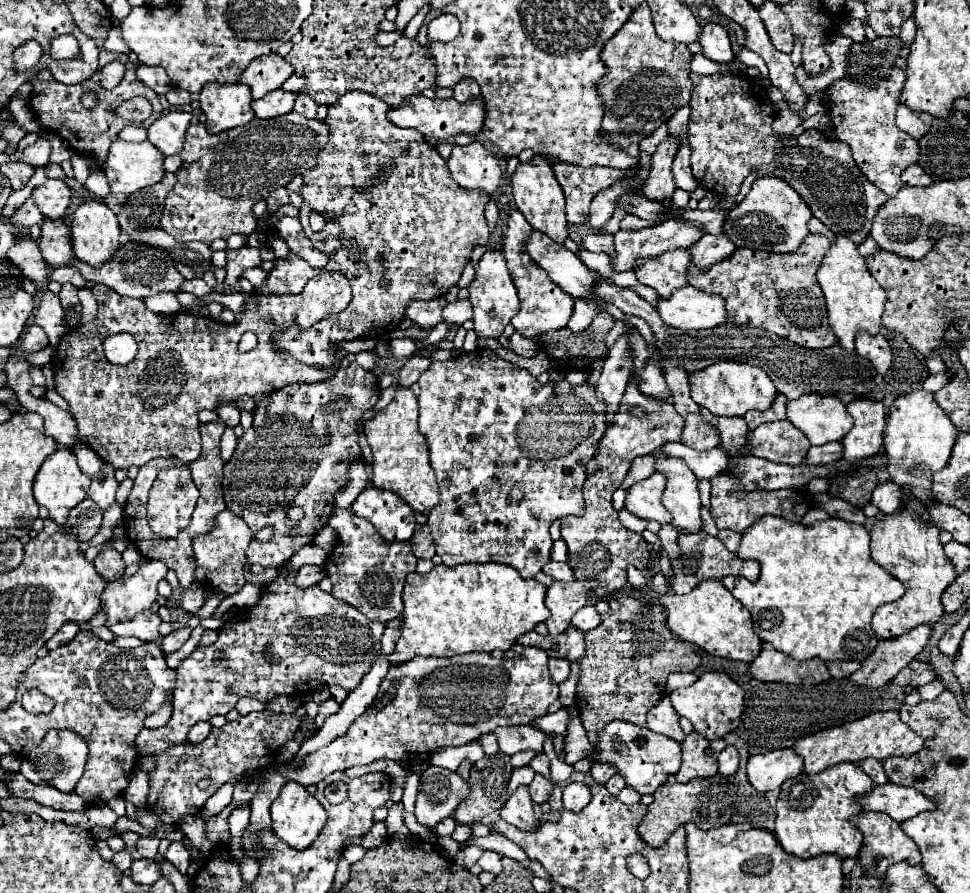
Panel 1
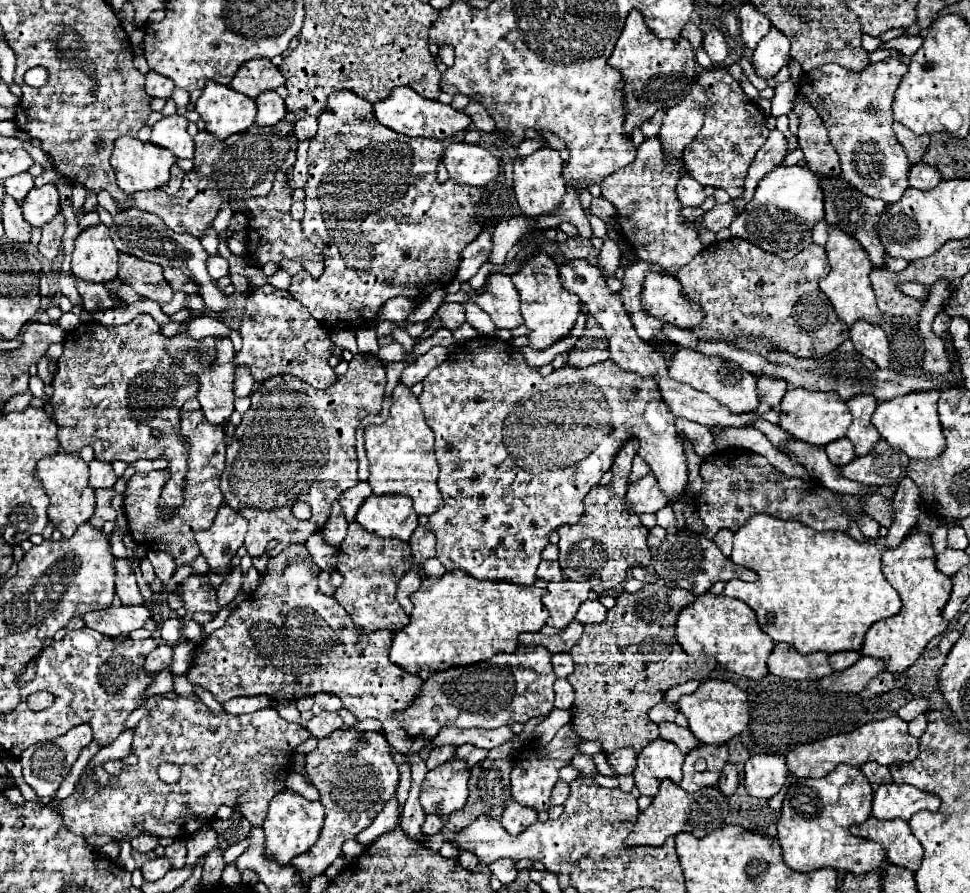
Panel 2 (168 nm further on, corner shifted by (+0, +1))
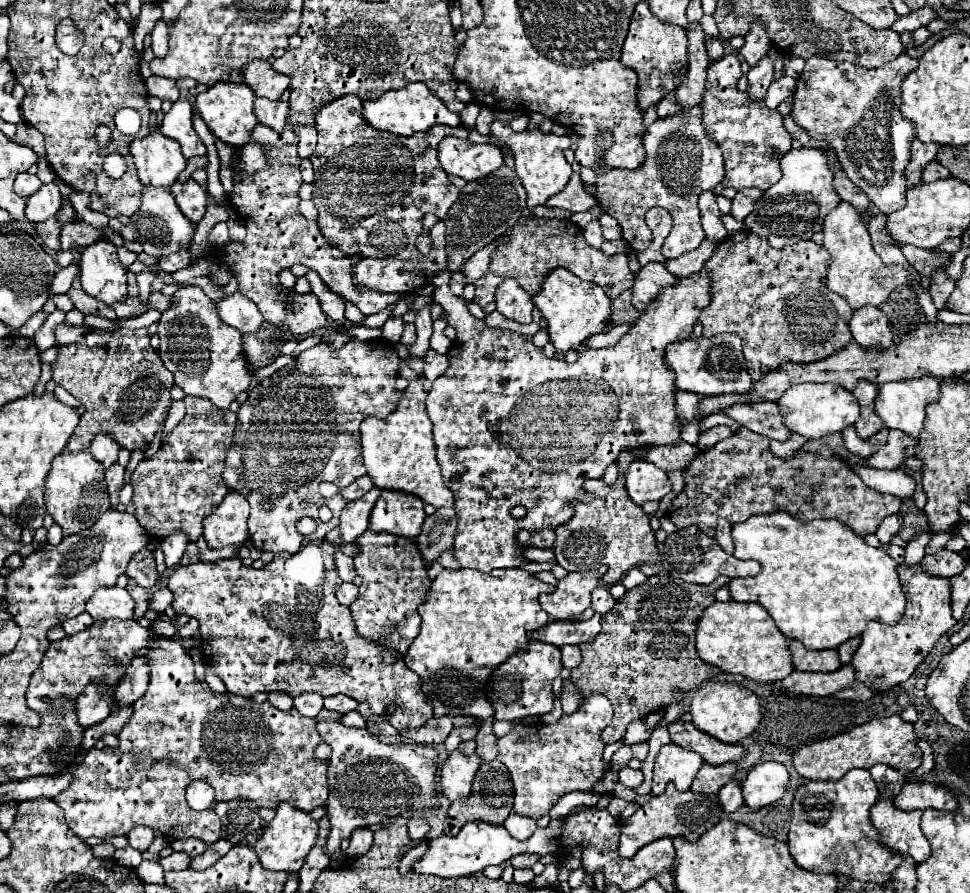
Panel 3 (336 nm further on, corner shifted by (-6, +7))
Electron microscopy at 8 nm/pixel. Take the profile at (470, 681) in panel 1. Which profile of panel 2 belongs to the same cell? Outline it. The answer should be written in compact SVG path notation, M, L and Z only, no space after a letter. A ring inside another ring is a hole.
M519 646L511 654L495 654L487 662L451 668L433 674L423 682L421 694L413 706L395 716L409 730L409 736L425 732L431 740L437 736L443 724L477 726L477 728L499 728L515 722L527 722L529 718L543 716L553 708L553 682L555 672L551 666L551 652L543 646Z

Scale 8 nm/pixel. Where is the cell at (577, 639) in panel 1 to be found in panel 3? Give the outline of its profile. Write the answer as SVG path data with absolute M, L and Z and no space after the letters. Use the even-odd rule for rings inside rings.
M595 612L589 620L583 622L549 622L547 626L529 634L533 640L543 640L553 646L565 644L583 644L601 632L601 616Z

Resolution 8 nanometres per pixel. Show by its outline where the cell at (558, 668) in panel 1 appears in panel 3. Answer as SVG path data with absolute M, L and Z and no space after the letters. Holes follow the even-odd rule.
M561 646L561 654L563 654L563 666L565 668L577 668L581 664L581 650L579 646Z

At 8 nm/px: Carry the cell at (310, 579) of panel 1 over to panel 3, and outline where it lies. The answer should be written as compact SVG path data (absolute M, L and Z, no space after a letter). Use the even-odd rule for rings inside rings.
M343 582L343 584L339 586L339 590L335 592L335 596L337 596L337 600L339 600L341 604L349 606L349 604L357 598L357 586L355 586L355 584L349 584L349 582Z

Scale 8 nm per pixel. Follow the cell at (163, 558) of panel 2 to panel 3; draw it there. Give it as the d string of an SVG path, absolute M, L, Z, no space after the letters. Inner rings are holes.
M175 532L175 534L167 536L165 540L161 540L159 546L161 546L163 554L165 554L165 564L169 568L173 568L173 566L179 564L181 556L183 556L183 552L187 548L187 542L189 542L189 538L183 532Z

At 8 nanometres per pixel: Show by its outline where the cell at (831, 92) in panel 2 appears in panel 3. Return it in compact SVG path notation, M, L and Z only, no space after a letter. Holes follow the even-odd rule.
M901 52L895 60L883 64L881 68L861 68L851 62L835 62L829 58L813 56L805 62L803 74L797 78L797 88L793 94L793 118L799 126L803 126L811 138L815 140L831 140L839 162L843 164L847 176L857 184L867 198L885 214L891 214L905 206L905 166L909 162L909 146L915 138L913 124L901 118L899 112L899 96L901 96L901 82L903 78L917 68L917 60Z

